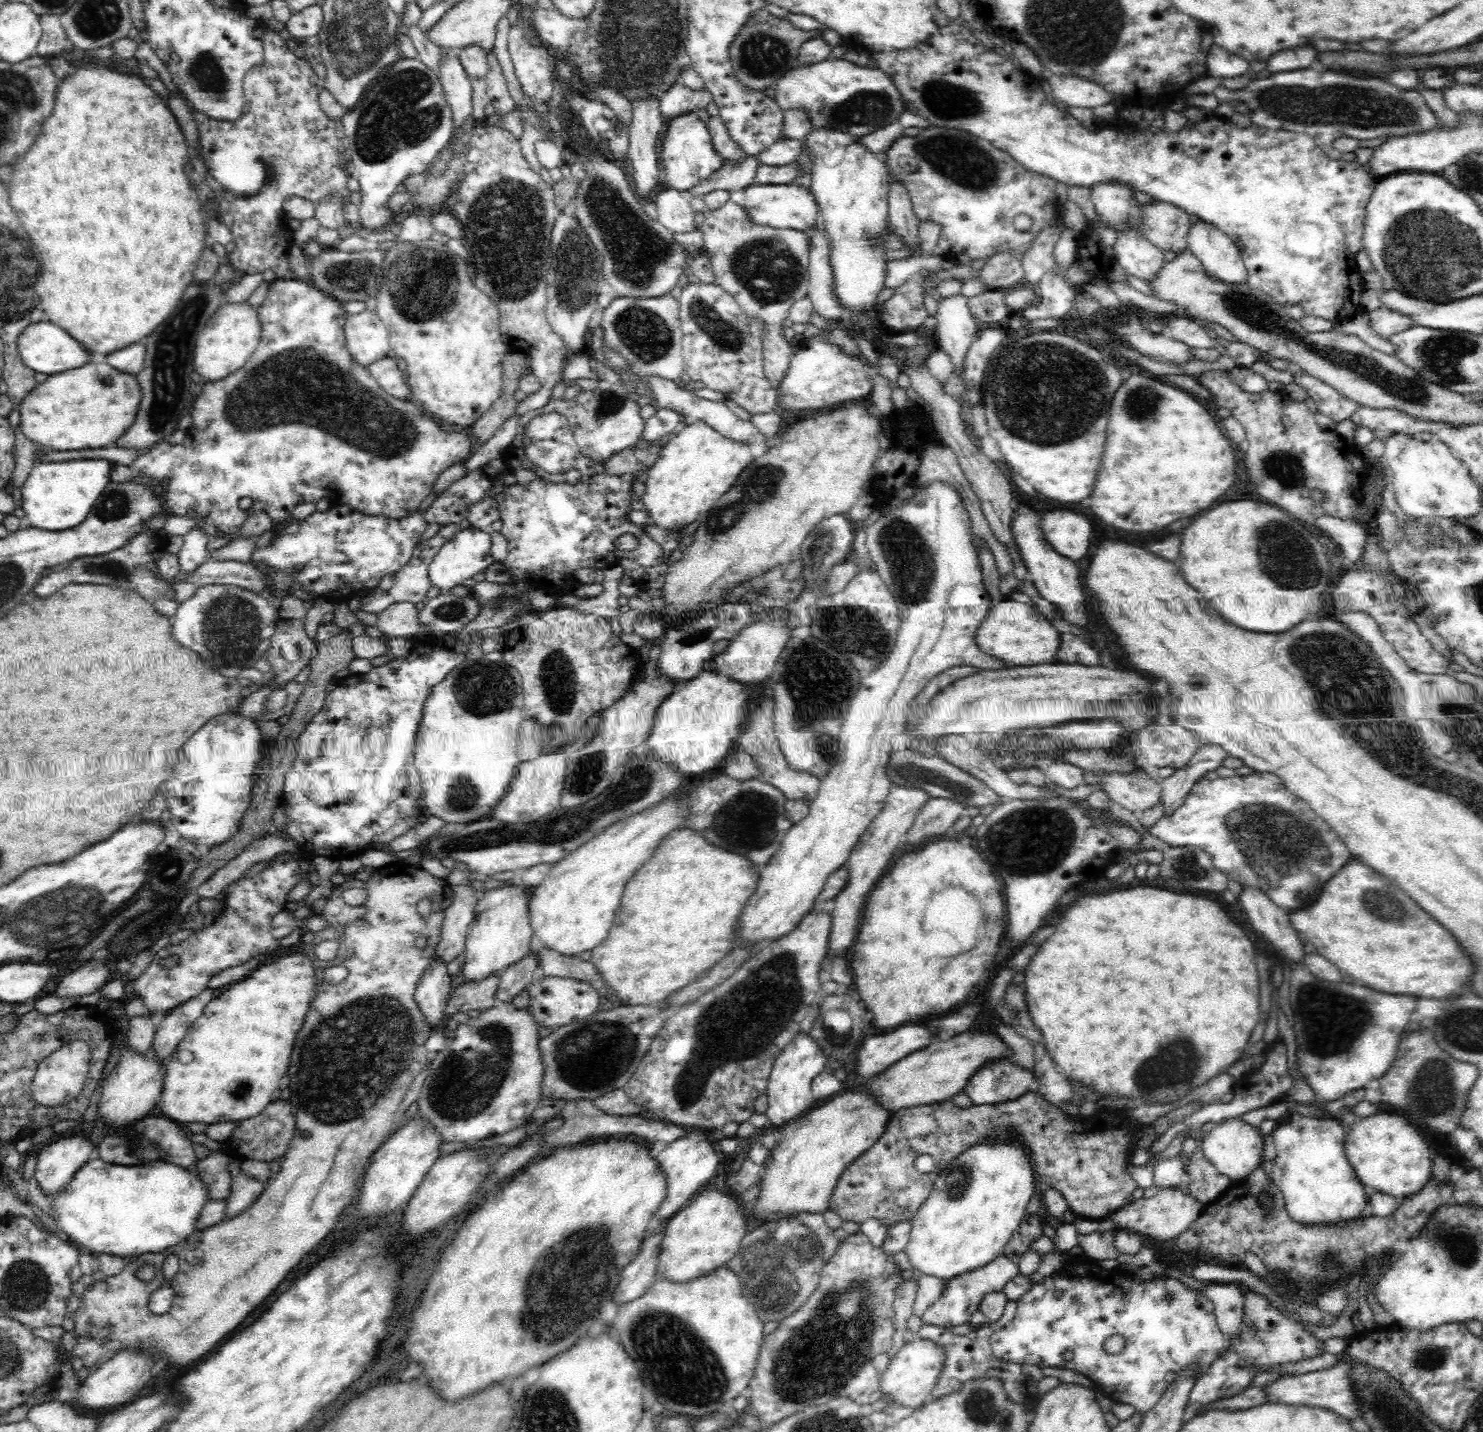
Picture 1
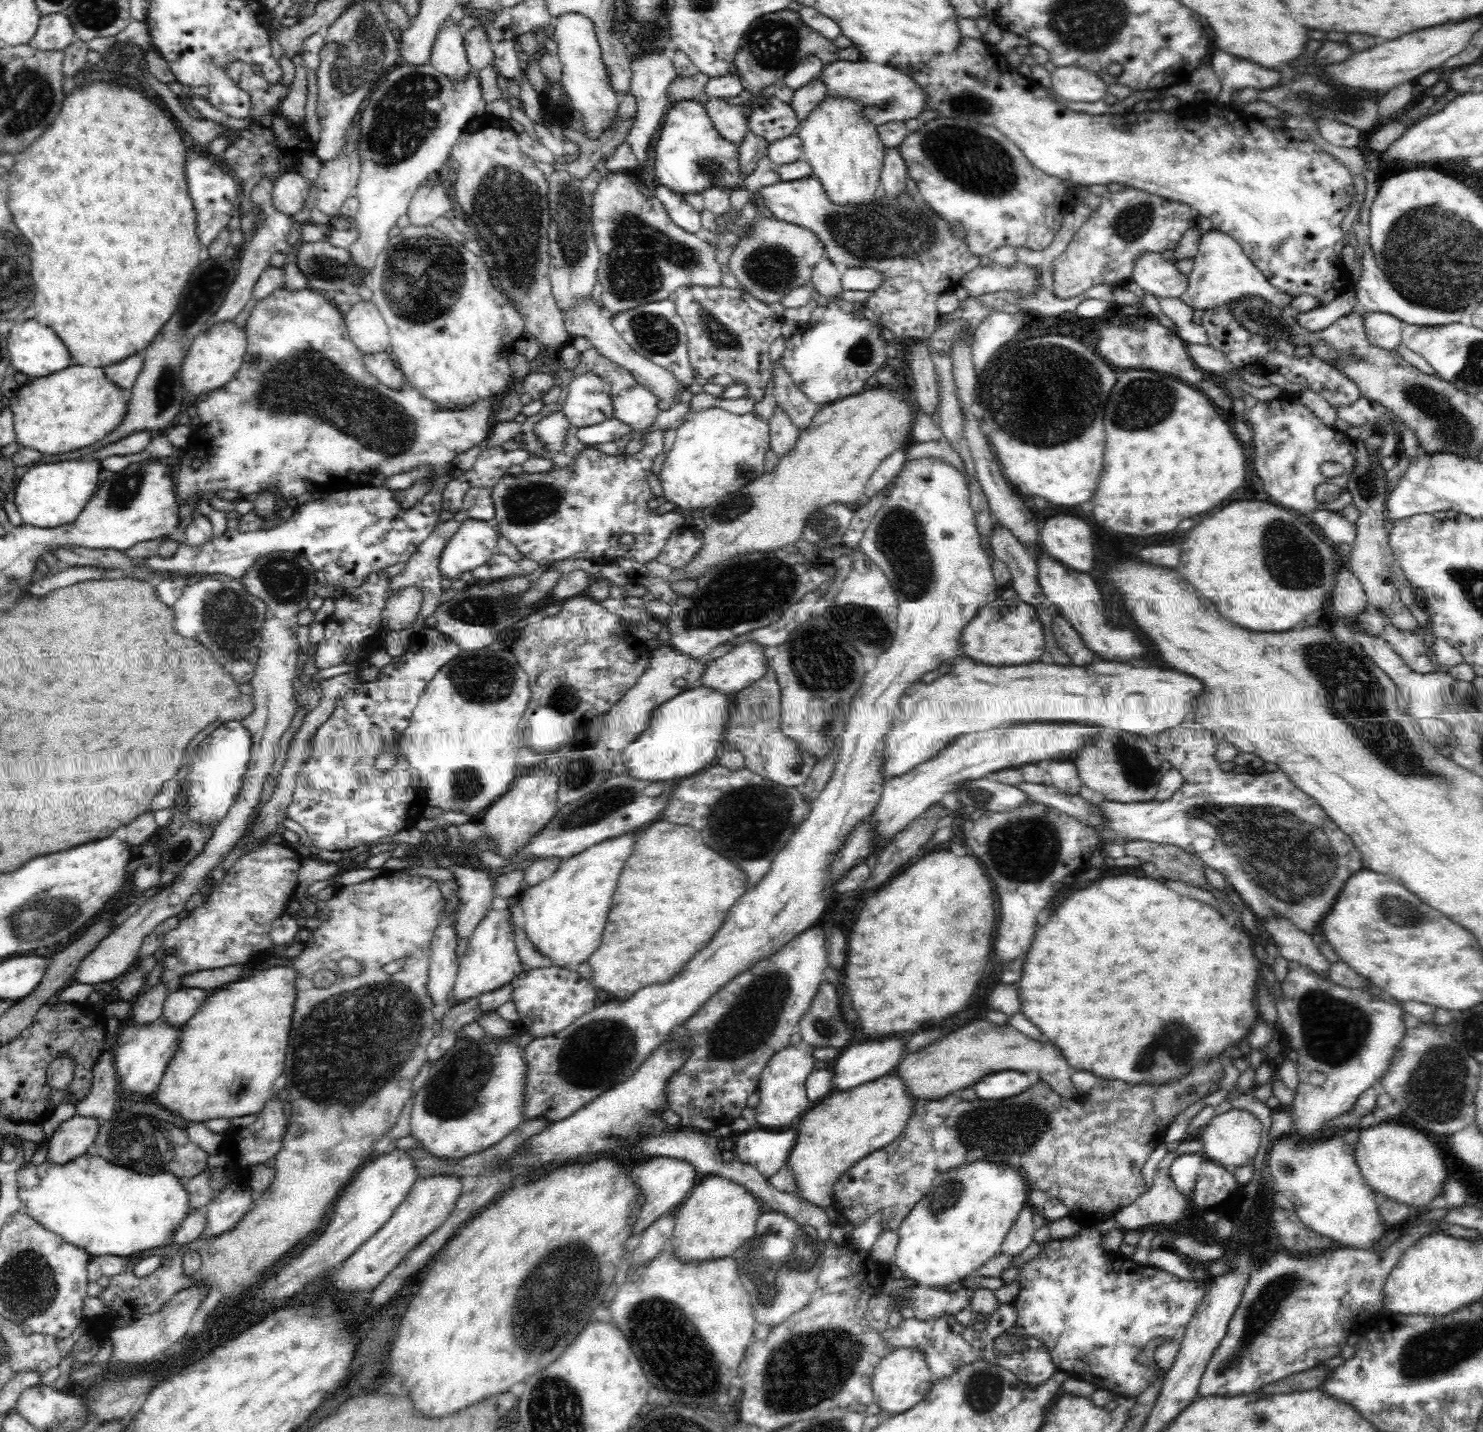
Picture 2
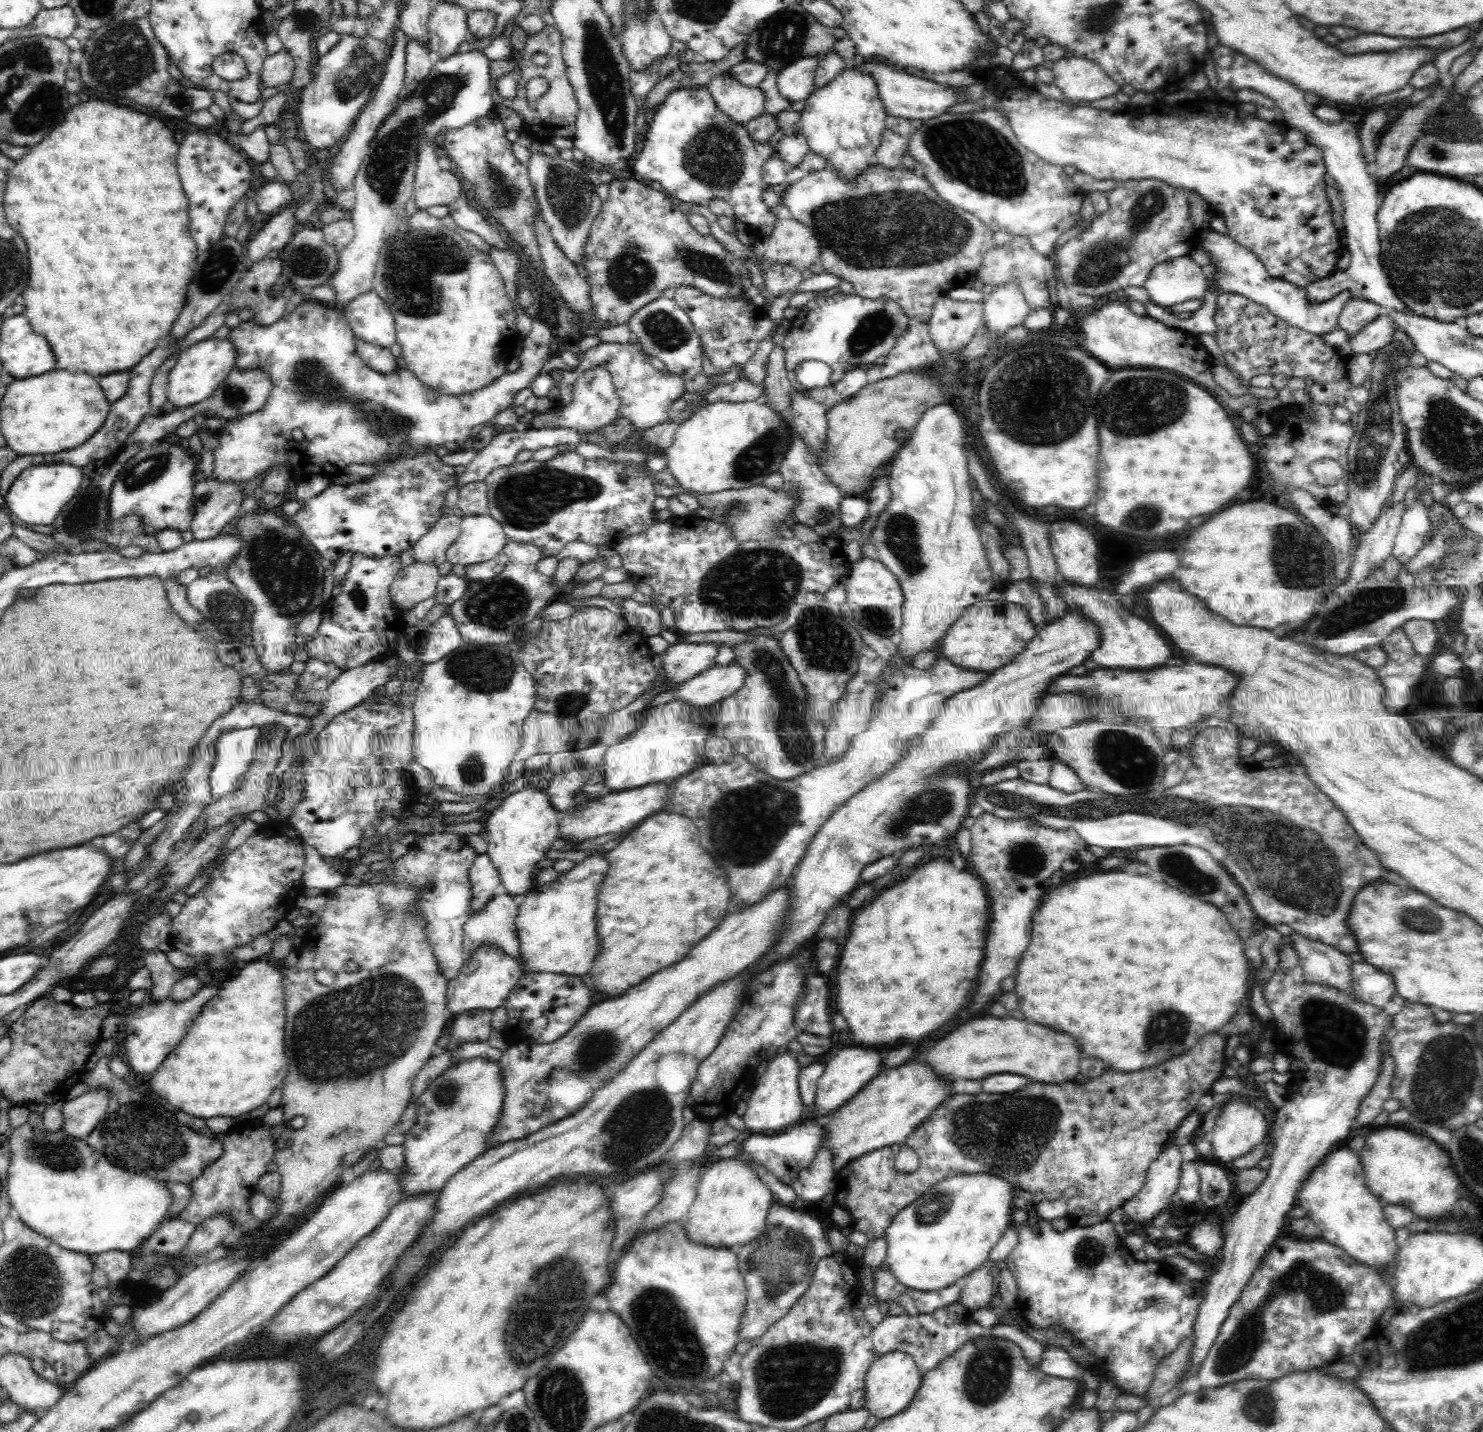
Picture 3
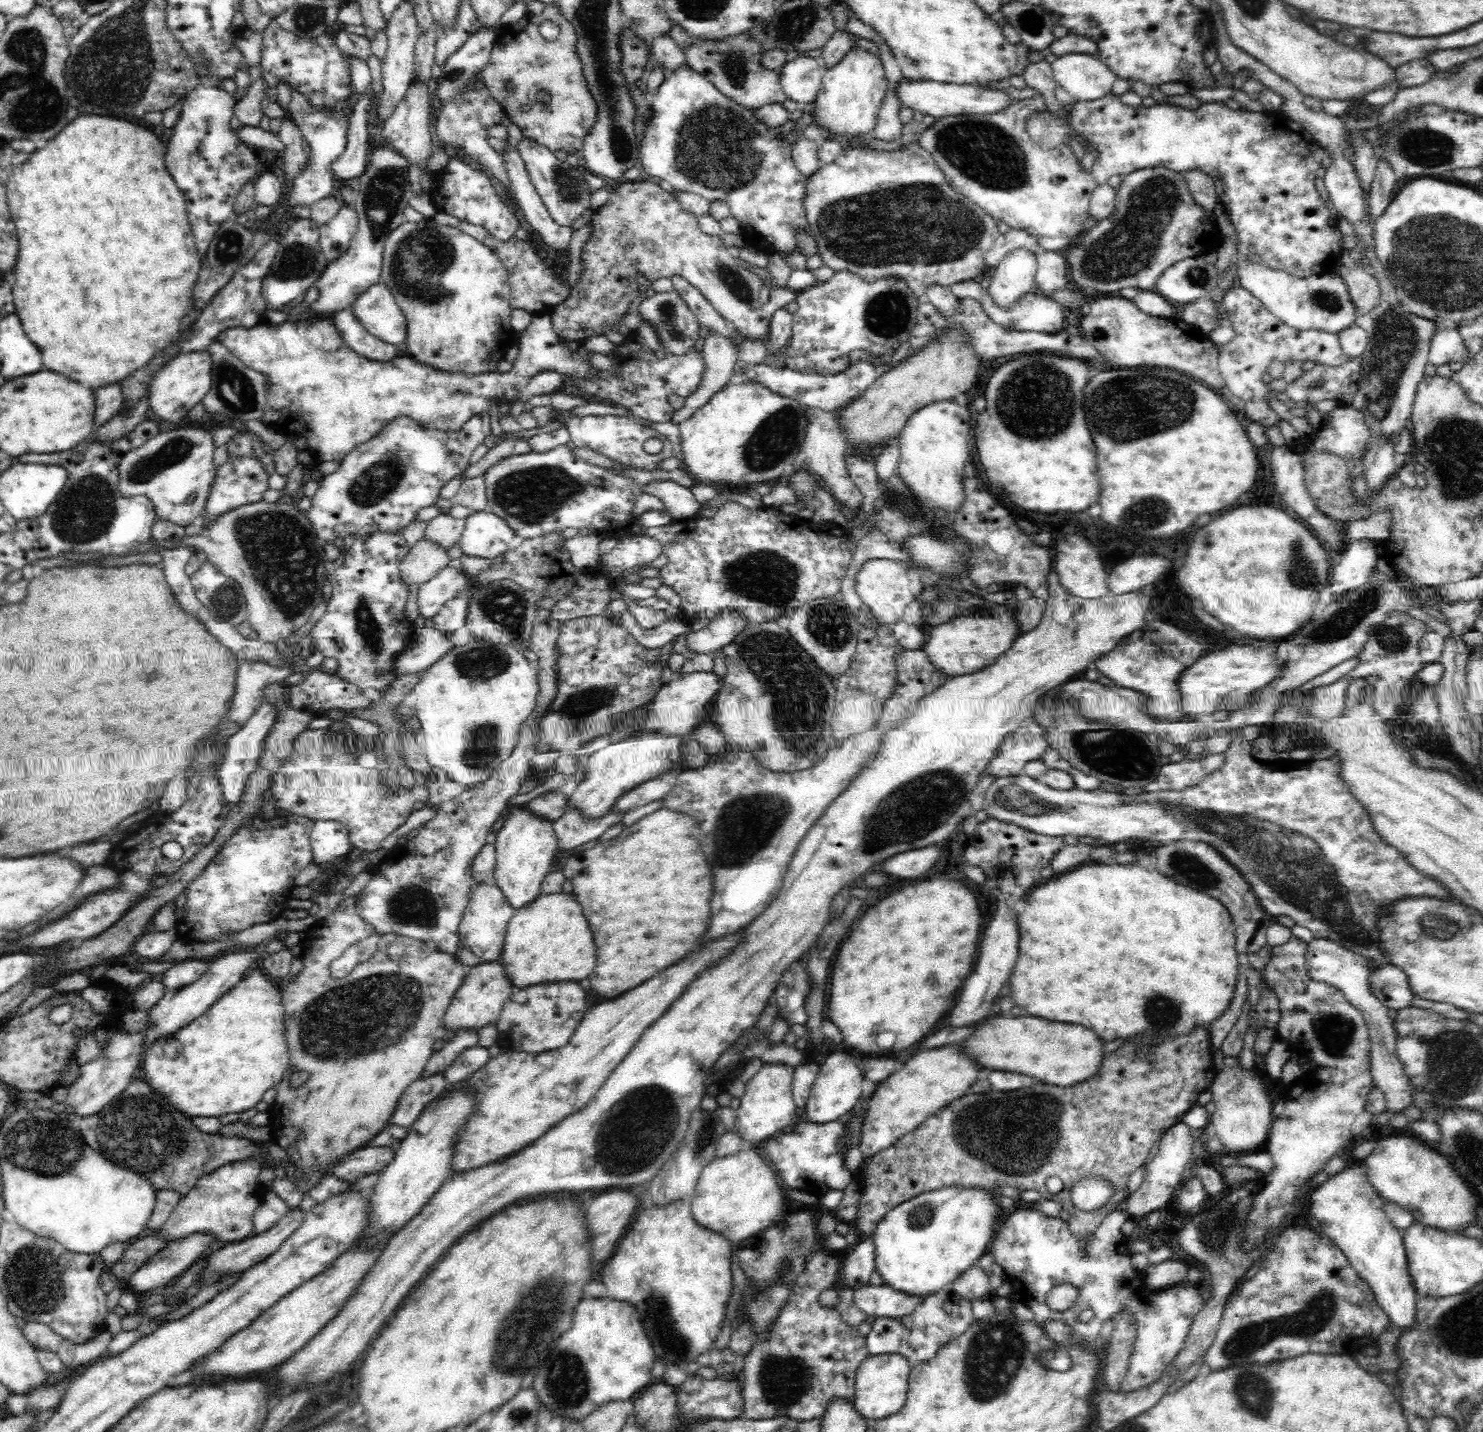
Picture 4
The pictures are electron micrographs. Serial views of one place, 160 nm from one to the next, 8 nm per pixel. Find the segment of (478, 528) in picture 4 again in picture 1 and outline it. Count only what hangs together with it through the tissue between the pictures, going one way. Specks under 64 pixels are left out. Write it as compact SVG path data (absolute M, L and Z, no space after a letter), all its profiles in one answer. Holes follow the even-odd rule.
M470 527L461 530L452 536L452 540L444 543L444 546L436 553L428 567L431 583L440 588L441 593L450 593L454 586L462 584L466 578L472 578L478 572L484 572L490 564L494 563L490 555L490 534L480 529Z

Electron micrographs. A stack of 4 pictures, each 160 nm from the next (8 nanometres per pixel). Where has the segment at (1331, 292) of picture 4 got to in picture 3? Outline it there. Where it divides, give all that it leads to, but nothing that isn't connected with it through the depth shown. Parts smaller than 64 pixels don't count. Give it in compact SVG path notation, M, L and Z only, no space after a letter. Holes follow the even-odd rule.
M1205 230L1201 233L1200 243L1202 243L1201 247L1210 255L1210 265L1218 267L1214 279L1216 279L1215 288L1219 293L1233 292L1244 298L1249 298L1254 303L1268 308L1268 311L1277 318L1310 334L1323 335L1334 330L1344 306L1352 298L1349 290L1343 290L1327 302L1312 303L1306 296L1305 288L1270 276L1262 261L1244 246L1229 238L1226 233Z

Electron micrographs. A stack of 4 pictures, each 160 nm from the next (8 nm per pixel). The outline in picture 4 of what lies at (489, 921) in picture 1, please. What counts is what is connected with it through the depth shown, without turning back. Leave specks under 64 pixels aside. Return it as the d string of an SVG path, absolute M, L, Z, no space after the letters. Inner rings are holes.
M481 962L467 969L464 980L456 990L443 1018L446 1038L460 1029L480 1030L487 1024L496 1023L504 1004L512 996L513 989L512 981L506 977L506 971L500 963Z

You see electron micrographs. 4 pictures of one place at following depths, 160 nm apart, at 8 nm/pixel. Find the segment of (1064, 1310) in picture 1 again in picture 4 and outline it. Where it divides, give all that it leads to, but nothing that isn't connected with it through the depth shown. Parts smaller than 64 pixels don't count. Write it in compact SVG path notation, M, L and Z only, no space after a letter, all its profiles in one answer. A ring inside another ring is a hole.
M1036 1207L1018 1208L1007 1215L988 1252L1004 1269L1018 1300L1034 1312L1033 1321L1040 1325L1049 1320L1064 1321L1074 1330L1076 1338L1092 1343L1099 1340L1102 1324L1112 1320L1112 1316L1118 1312L1131 1314L1138 1332L1121 1390L1132 1392L1158 1382L1182 1348L1194 1317L1204 1308L1204 1298L1198 1293L1197 1285L1184 1282L1155 1291L1146 1287L1143 1272L1132 1267L1128 1238L1121 1232L1128 1218L1126 1212L1117 1209L1110 1212L1089 1241L1074 1238L1066 1221L1048 1217ZM1060 1284L1078 1288L1080 1296L1068 1310L1054 1312L1046 1304L1046 1295Z

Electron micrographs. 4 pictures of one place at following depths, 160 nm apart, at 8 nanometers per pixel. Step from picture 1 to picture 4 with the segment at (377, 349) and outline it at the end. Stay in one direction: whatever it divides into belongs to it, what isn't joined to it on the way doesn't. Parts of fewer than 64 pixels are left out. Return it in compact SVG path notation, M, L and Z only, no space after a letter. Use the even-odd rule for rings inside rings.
M384 285L370 286L351 306L356 320L372 336L393 345L405 342L407 328L404 315Z

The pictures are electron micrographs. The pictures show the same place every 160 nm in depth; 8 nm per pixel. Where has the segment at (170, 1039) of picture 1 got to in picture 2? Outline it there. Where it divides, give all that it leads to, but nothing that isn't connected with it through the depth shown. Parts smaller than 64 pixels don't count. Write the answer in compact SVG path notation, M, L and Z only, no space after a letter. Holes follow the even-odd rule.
M183 987L176 990L167 996L161 1020L173 1028L183 1028L207 999L206 991L199 988Z

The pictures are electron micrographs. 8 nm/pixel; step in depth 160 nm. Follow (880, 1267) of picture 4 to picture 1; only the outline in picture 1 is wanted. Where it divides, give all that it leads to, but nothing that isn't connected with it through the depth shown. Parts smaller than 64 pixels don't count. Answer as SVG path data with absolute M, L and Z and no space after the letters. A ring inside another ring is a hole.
M980 1141L956 1155L956 1158L940 1171L928 1199L911 1220L910 1240L904 1251L914 1272L925 1279L944 1280L992 1262L1021 1226L1028 1204L1038 1191L1038 1183L1026 1150L1020 1145Z

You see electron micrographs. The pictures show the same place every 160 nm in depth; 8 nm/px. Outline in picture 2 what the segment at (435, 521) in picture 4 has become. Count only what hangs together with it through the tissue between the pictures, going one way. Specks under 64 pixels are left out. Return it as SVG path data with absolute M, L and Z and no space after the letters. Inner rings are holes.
M448 520L447 522L438 524L437 528L430 533L430 536L421 542L416 549L416 552L408 559L405 568L397 575L393 576L390 580L389 590L392 593L402 590L402 588L408 588L408 586L417 586L423 594L423 601L420 607L420 612L416 616L416 622L412 624L410 628L418 632L425 626L424 622L427 617L433 615L435 608L440 604L440 596L444 589L440 586L440 580L442 578L439 562L442 551L447 545L447 542L452 538L452 535L458 531L460 523L456 520Z

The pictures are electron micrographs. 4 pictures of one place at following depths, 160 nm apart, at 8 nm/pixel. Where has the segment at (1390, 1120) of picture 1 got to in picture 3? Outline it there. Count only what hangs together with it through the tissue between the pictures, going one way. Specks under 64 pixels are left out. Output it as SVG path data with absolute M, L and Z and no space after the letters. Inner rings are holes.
M1384 1128L1371 1132L1366 1138L1361 1151L1358 1153L1367 1187L1372 1194L1384 1205L1401 1205L1410 1209L1414 1216L1427 1221L1442 1221L1452 1212L1453 1204L1461 1202L1458 1194L1459 1180L1454 1173L1453 1164L1447 1155L1445 1148L1422 1132L1416 1132L1414 1128Z

